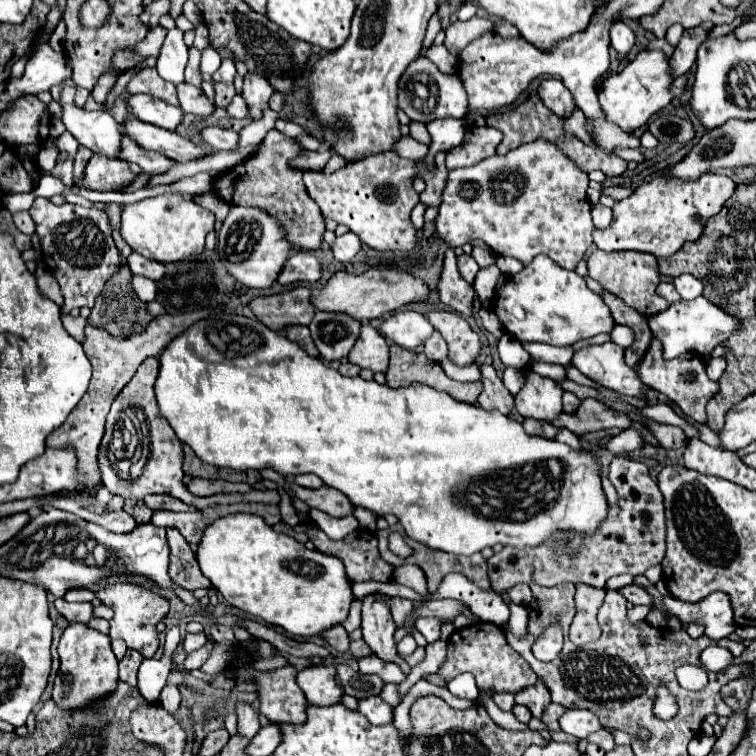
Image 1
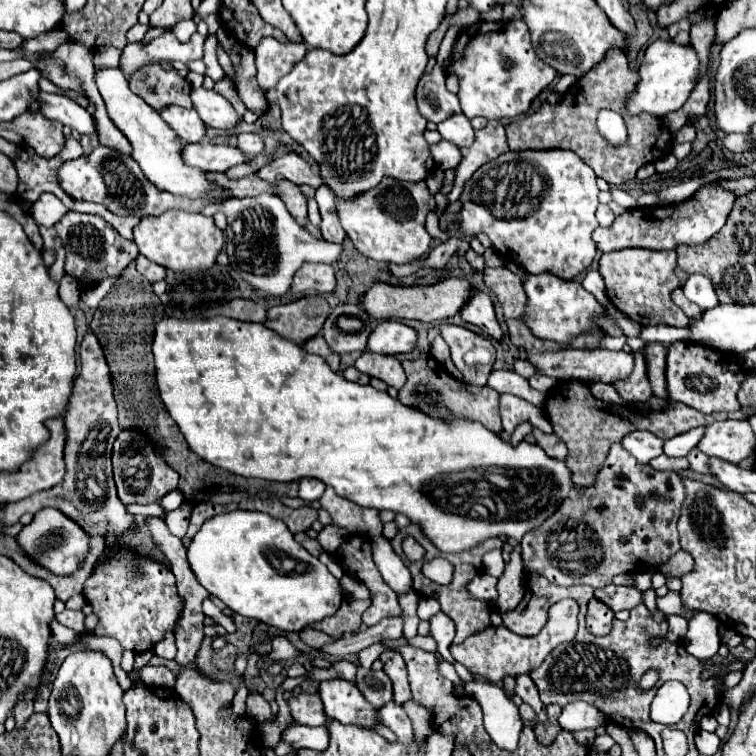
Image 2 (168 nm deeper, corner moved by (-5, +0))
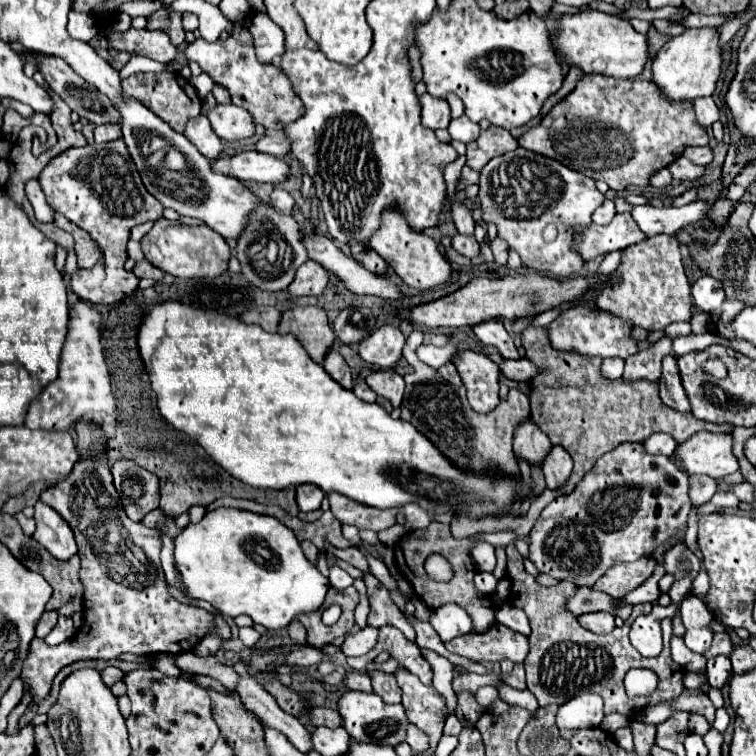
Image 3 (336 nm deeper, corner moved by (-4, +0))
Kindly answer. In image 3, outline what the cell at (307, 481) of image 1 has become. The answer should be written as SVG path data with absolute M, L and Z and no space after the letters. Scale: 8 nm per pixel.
M301 484L297 486L297 504L303 512L317 510L325 498L325 492L315 484Z

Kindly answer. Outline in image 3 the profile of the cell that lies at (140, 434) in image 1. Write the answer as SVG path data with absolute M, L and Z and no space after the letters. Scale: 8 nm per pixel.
M117 460L111 466L113 484L121 496L123 510L131 520L141 520L159 506L159 478L133 460Z

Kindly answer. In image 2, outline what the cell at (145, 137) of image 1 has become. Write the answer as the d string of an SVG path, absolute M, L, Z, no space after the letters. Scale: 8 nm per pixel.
M184 144L182 158L188 166L196 166L204 172L226 172L248 160L244 152L228 144Z

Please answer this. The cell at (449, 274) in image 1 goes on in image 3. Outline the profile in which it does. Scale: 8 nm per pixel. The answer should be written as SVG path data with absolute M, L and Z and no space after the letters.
M491 318L487 322L479 322L473 326L475 336L479 338L481 344L485 346L497 346L499 354L503 358L519 358L517 348L511 340L511 336L507 334L507 330L503 328L503 322L499 322L501 318Z

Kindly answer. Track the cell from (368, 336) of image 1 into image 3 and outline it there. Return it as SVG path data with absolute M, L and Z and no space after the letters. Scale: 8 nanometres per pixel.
M375 370L371 372L365 382L371 386L371 390L383 398L389 398L393 406L399 406L403 400L405 382L403 376L395 370Z

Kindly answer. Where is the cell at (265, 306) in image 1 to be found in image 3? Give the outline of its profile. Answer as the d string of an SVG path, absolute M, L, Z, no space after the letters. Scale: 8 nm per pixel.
M295 306L281 314L279 334L293 332L305 346L307 354L321 364L323 354L331 348L335 334L329 326L327 314L319 306Z

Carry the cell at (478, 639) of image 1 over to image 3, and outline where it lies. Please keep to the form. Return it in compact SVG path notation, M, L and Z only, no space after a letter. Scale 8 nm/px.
M493 624L487 632L481 632L481 634L471 632L471 634L453 638L445 642L445 648L473 662L511 660L515 664L521 664L529 654L527 638L503 624Z

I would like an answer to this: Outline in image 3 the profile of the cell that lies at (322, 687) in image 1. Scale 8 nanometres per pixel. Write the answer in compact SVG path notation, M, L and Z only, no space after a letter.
M347 690L337 700L337 710L343 718L343 728L349 732L351 738L357 742L369 742L369 744L389 744L397 746L405 740L405 726L407 718L403 714L401 704L385 704L377 694L373 692L353 692Z

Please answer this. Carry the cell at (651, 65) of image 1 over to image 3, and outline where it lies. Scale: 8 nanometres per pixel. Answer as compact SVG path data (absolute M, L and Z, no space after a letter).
M687 28L681 36L669 38L653 58L651 72L653 84L657 84L659 92L671 102L711 96L721 72L719 32L715 28Z

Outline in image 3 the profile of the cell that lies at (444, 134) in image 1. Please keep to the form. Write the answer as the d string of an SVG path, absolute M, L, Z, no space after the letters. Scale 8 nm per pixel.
M467 116L451 120L447 130L449 130L451 138L459 140L459 142L473 142L475 138L479 138L479 126L475 122L471 122Z

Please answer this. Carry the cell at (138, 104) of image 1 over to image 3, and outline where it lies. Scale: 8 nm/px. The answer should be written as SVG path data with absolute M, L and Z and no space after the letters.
M199 114L197 118L191 118L185 126L185 136L189 138L191 144L195 144L199 148L199 152L209 158L215 160L221 156L223 152L223 142L219 140L219 136L211 130L207 118L203 114Z

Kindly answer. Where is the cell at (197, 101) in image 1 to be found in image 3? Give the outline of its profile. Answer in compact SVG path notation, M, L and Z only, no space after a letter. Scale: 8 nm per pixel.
M217 104L207 112L207 118L221 140L241 140L255 134L251 114L235 104Z

